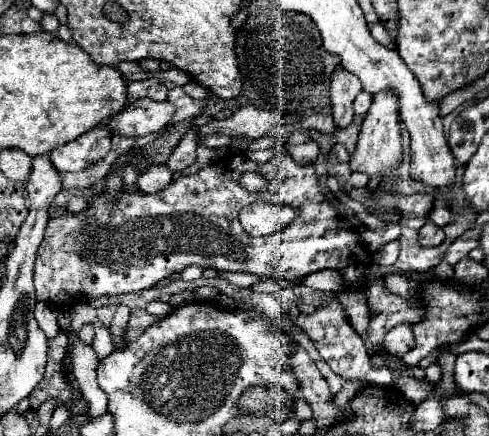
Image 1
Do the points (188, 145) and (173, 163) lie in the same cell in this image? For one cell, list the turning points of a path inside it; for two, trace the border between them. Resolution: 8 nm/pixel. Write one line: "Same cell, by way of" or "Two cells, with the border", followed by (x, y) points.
Same cell, by way of (173, 161)

